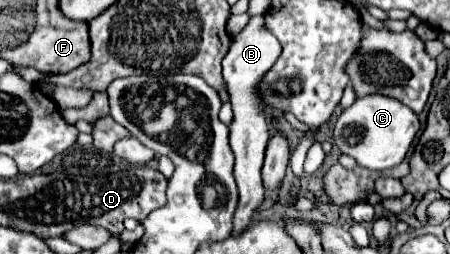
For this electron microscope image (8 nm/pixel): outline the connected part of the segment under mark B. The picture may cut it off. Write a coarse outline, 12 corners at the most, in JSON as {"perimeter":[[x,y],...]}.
{"perimeter":[[254,16],[234,36],[222,78],[234,110],[240,194],[230,236],[264,202],[270,138],[258,84],[282,50]]}

